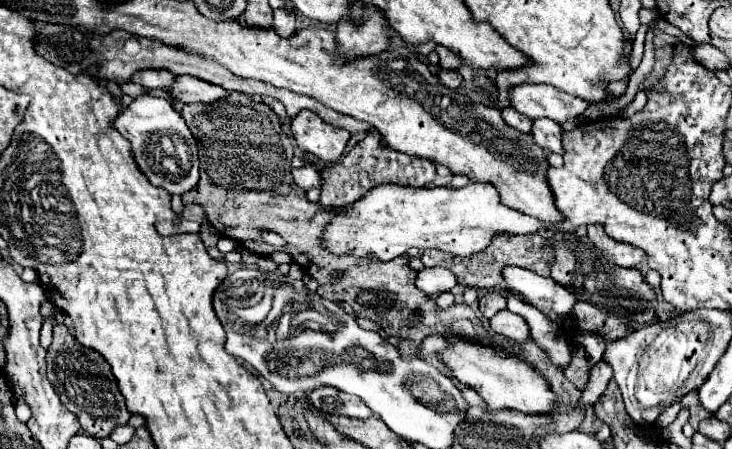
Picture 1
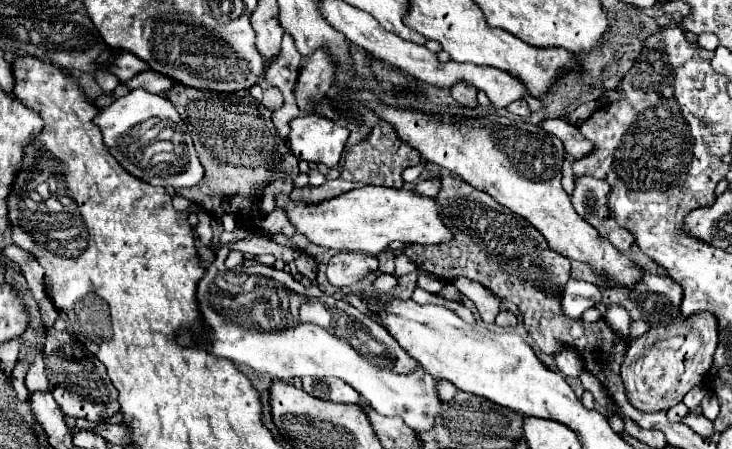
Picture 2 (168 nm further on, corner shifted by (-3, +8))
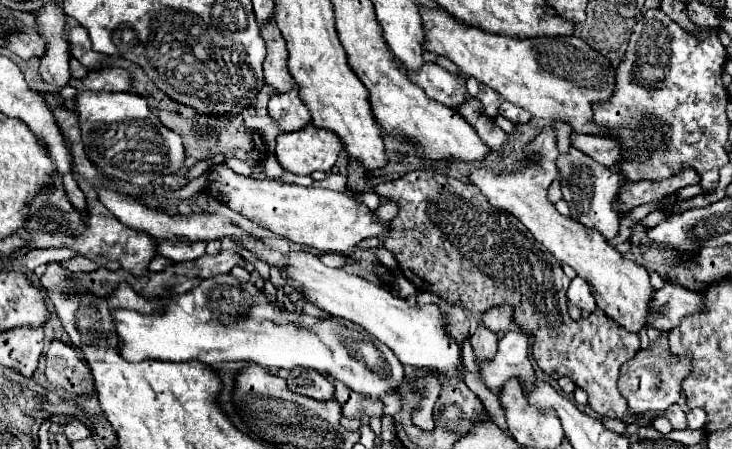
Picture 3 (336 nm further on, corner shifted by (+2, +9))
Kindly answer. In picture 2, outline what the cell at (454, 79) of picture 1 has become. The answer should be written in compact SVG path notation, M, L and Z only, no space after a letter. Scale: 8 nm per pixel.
M456 86L456 88L452 88L452 98L462 108L474 108L474 106L478 106L476 94L478 92L473 86Z

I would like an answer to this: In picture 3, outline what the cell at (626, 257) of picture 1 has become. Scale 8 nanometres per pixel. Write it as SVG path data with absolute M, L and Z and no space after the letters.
M571 147L569 155L559 155L557 157L557 167L561 173L561 191L563 191L563 199L569 205L571 211L571 219L597 229L607 241L611 241L613 237L617 237L619 233L619 217L613 209L613 199L621 187L621 179L619 173L595 163L591 157L587 157L585 153L577 151Z

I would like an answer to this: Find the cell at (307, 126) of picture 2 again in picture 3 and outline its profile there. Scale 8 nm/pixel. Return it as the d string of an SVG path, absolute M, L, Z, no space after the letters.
M305 125L299 133L277 135L275 155L279 163L295 175L311 175L313 171L329 173L337 161L343 143L337 133Z

